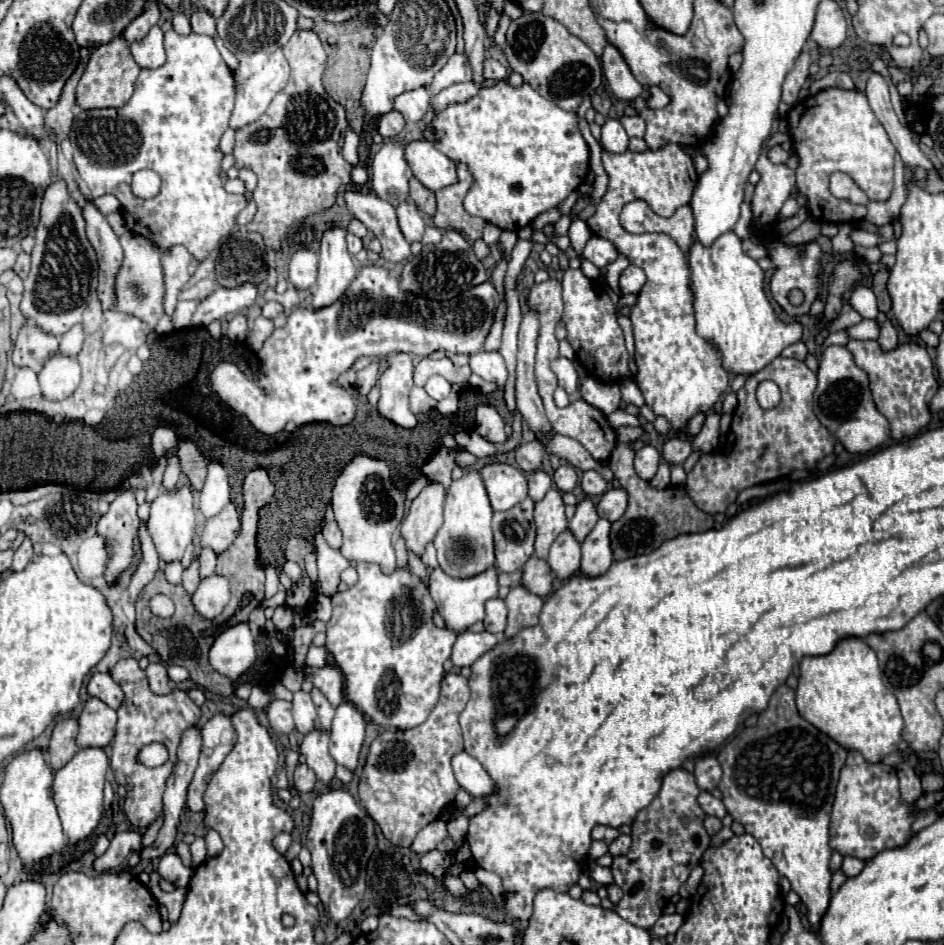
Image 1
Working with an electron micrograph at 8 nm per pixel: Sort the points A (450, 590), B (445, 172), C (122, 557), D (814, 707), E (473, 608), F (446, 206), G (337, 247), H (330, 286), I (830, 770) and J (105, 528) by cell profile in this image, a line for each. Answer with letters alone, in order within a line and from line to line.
A E
B
C J
D
F
G H
I

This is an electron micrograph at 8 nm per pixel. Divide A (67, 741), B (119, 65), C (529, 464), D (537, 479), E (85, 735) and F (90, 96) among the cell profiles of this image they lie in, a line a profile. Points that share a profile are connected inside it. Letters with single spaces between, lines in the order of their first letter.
A
B F
C
D
E

